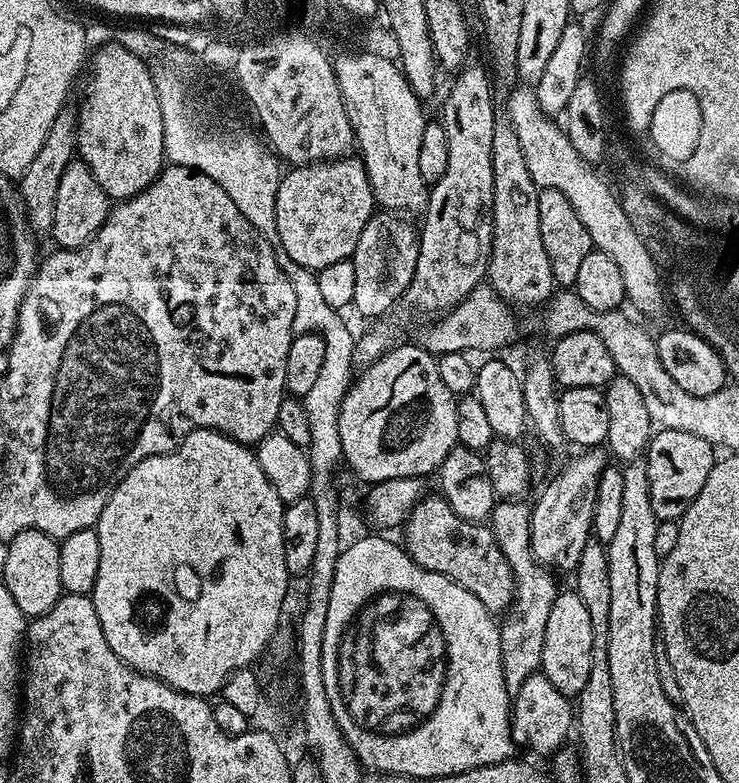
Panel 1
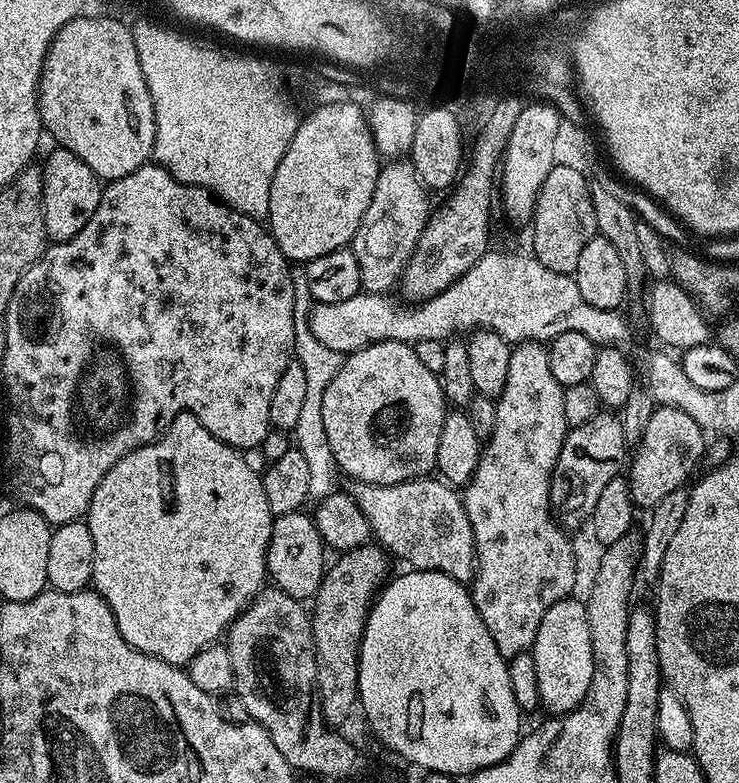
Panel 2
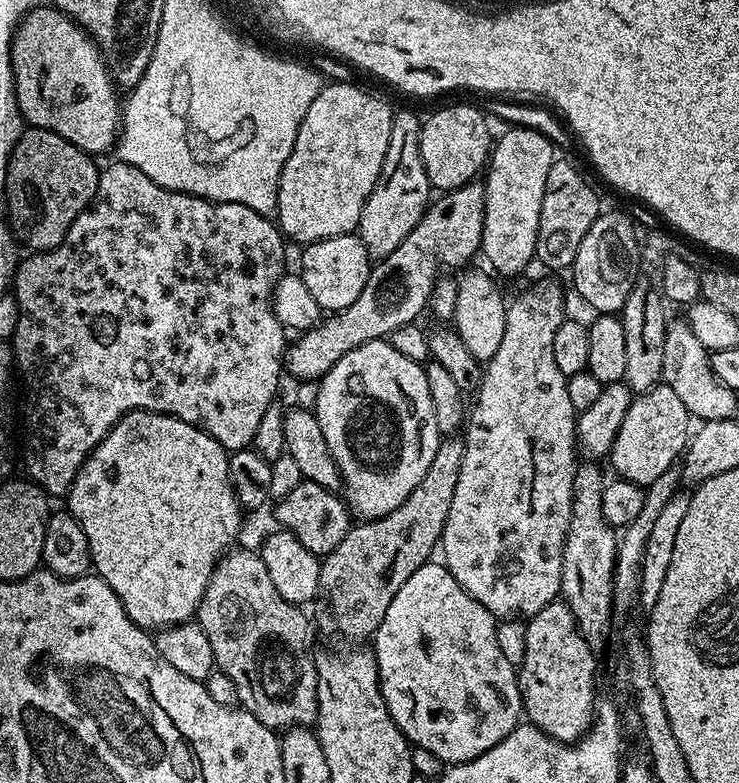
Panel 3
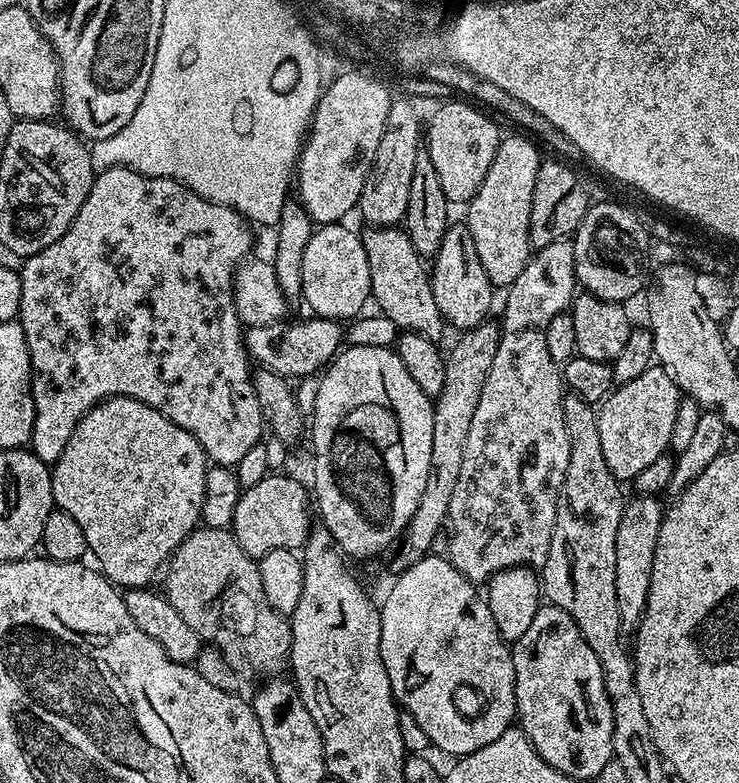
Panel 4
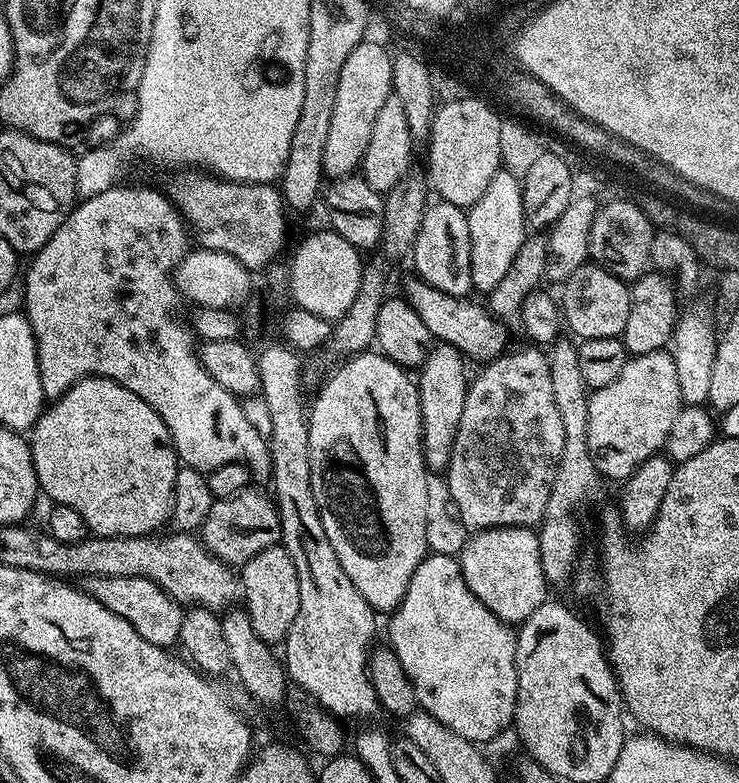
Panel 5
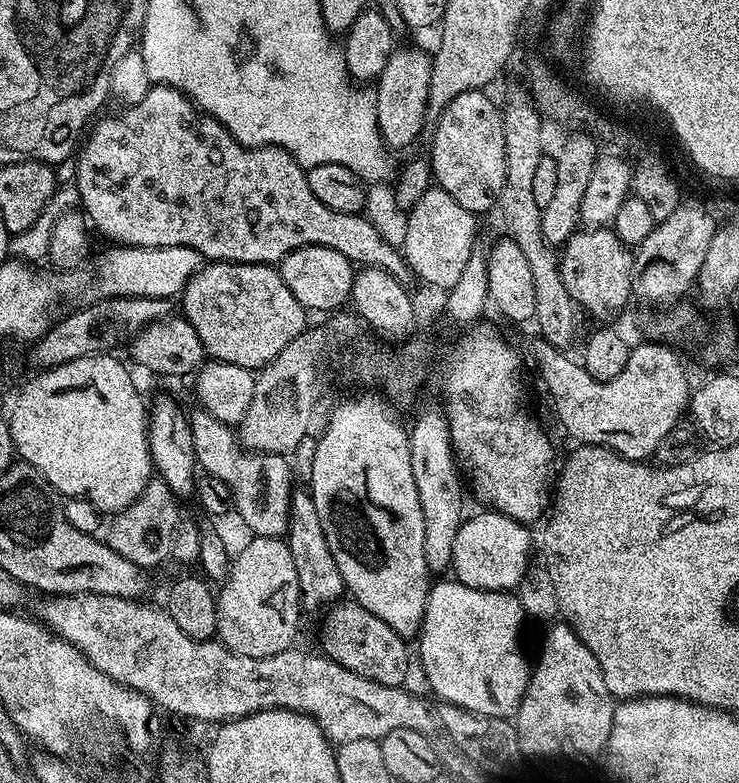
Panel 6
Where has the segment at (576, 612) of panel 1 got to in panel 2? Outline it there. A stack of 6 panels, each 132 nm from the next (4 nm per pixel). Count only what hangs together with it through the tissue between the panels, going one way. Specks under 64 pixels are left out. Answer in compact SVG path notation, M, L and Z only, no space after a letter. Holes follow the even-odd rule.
M569 598L567 600L559 600L554 602L554 606L550 606L550 610L546 610L546 615L542 617L542 626L538 626L538 634L534 638L532 647L530 649L532 657L534 658L534 666L538 670L538 694L540 695L540 702L543 711L548 711L548 714L563 714L565 712L573 712L574 709L580 707L580 703L586 698L586 694L592 685L592 679L596 671L594 670L594 646L590 638L590 622L588 621L588 606L583 599Z

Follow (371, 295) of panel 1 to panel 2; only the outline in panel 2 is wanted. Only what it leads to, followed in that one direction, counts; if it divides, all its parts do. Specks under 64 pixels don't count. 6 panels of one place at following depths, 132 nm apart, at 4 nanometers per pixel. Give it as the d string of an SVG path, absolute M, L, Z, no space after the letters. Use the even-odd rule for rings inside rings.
M392 158L388 164L379 169L376 173L376 185L374 186L374 198L368 200L366 214L360 216L358 230L352 234L350 245L354 258L358 258L358 274L360 275L360 286L366 292L378 292L388 294L399 285L400 276L404 272L404 267L408 264L408 259L414 254L418 246L418 238L422 234L424 227L428 225L430 207L428 208L429 189L418 178L416 168L411 159Z

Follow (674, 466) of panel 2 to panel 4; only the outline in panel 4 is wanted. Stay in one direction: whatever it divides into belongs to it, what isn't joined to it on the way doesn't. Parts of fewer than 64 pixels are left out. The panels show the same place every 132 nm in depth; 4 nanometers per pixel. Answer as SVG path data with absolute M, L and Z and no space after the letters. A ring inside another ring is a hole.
M653 366L642 370L642 374L638 374L638 378L630 378L630 382L625 384L616 384L612 393L602 401L599 405L596 417L598 418L598 435L602 441L602 455L606 458L606 466L610 466L610 470L616 475L617 480L621 482L635 481L638 474L642 474L642 470L646 470L646 466L650 466L650 462L654 462L658 457L665 455L669 451L670 436L674 425L674 416L678 411L678 406L682 399L680 387L674 382L674 378L664 368Z

